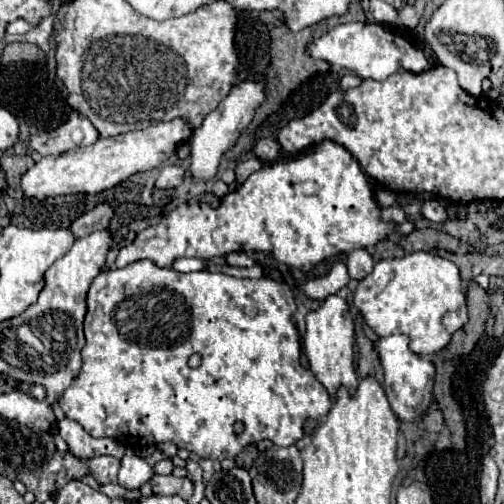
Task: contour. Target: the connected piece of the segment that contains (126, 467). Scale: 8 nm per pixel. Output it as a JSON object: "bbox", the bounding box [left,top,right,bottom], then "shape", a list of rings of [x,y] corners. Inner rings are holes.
{"bbox":[119,449,153,489],"shape":[[[127,449],[127,453],[121,459],[119,469],[119,485],[127,489],[139,489],[143,483],[147,483],[153,477],[153,469],[145,459],[135,455],[135,451]]]}

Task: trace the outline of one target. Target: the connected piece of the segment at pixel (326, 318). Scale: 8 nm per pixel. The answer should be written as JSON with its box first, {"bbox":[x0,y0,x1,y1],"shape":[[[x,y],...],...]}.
{"bbox":[303,295,359,401],"shape":[[[329,295],[317,311],[307,315],[307,333],[303,339],[303,349],[309,359],[309,367],[311,367],[313,375],[329,391],[331,401],[335,401],[339,387],[345,387],[353,395],[353,391],[359,385],[354,366],[354,335],[354,322],[349,315],[349,305],[345,299],[341,299],[337,295]]]}

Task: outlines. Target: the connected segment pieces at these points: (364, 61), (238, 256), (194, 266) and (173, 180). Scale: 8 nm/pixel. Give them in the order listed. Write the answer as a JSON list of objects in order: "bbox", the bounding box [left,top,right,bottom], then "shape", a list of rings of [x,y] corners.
[{"bbox":[305,23,429,81],"shape":[[[343,23],[333,27],[329,33],[325,33],[319,39],[313,39],[307,43],[305,47],[307,55],[313,59],[323,59],[335,67],[343,67],[343,69],[351,69],[355,71],[361,79],[375,79],[375,81],[383,81],[387,79],[391,73],[395,73],[397,69],[407,69],[411,73],[421,73],[429,69],[429,61],[425,57],[425,53],[417,47],[413,47],[409,41],[405,41],[399,35],[393,35],[391,31],[383,29],[377,23]]]},{"bbox":[225,251,255,267],"shape":[[[235,251],[235,253],[225,255],[225,261],[229,265],[235,265],[235,267],[253,267],[255,265],[255,261],[247,253],[243,253],[243,251]]]},{"bbox":[172,259,205,273],"shape":[[[177,259],[172,265],[175,271],[181,271],[181,273],[199,271],[199,269],[203,269],[203,267],[205,267],[205,263],[203,263],[201,259]]]},{"bbox":[157,165,185,189],"shape":[[[165,165],[161,169],[161,175],[157,179],[157,187],[159,189],[173,189],[173,187],[179,187],[183,183],[183,177],[185,177],[185,169],[179,167],[179,165]]]}]

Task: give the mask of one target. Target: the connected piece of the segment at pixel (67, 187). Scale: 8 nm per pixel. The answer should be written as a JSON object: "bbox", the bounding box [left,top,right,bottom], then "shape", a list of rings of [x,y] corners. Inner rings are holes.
{"bbox":[21,119,191,201],"shape":[[[173,119],[167,123],[151,125],[143,131],[131,131],[107,139],[97,139],[97,143],[89,147],[79,147],[73,151],[65,151],[61,155],[49,155],[37,161],[23,177],[21,177],[21,191],[25,197],[35,197],[39,201],[59,195],[73,195],[73,193],[101,193],[125,181],[127,177],[161,167],[173,153],[177,143],[187,141],[191,137],[191,129],[181,121]]]}

